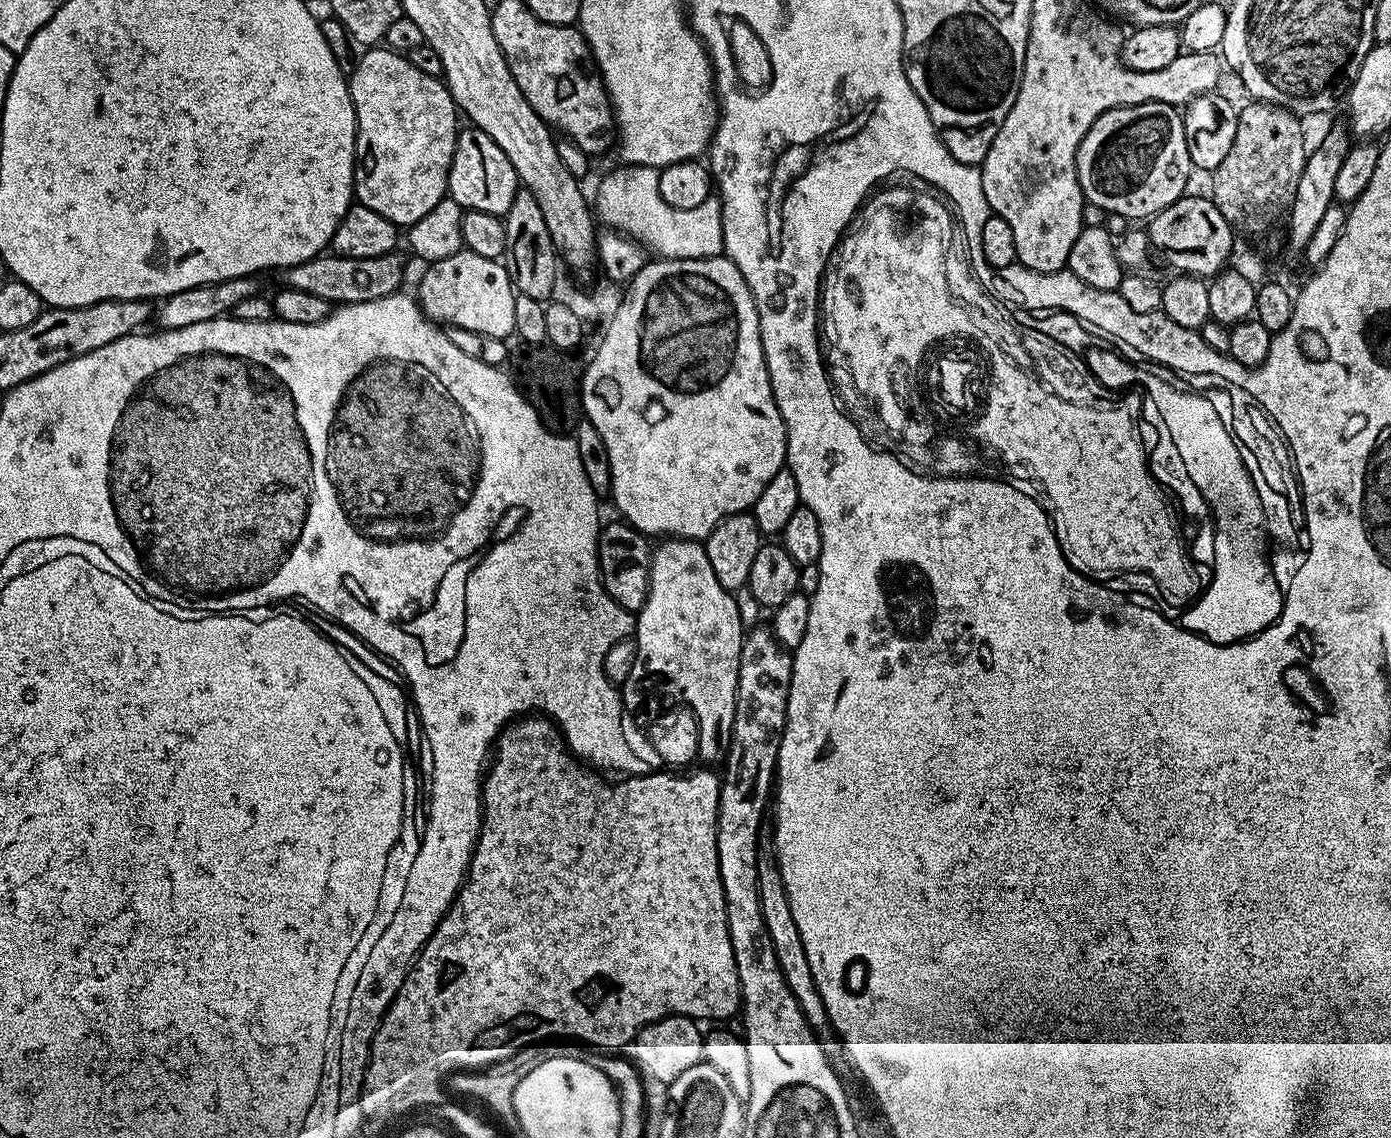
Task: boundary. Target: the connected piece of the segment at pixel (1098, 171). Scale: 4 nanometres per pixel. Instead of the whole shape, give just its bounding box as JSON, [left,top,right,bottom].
[1076,102,1193,222]

